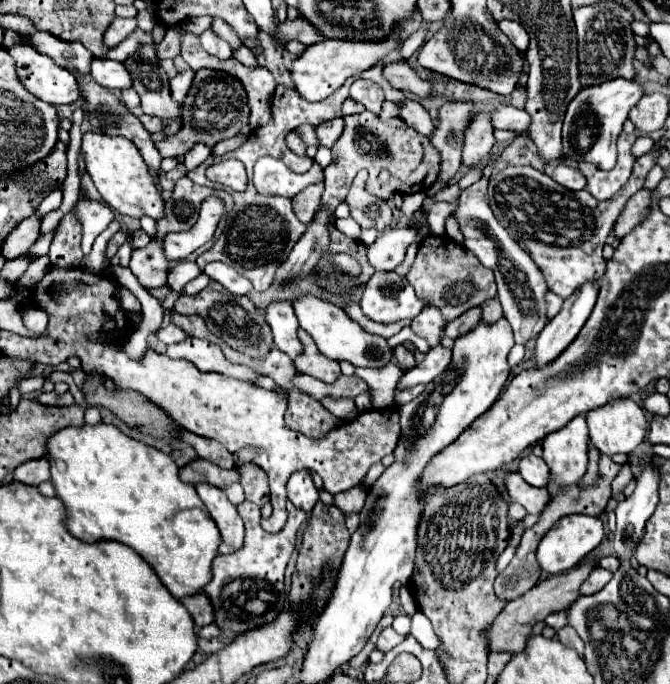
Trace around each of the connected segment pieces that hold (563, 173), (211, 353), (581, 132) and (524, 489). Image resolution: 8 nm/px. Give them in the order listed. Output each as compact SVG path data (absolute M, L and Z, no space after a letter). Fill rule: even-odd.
M565 163L557 165L553 169L551 177L553 177L553 181L557 181L559 185L563 185L563 187L567 187L571 191L579 191L579 189L587 187L587 179L583 177L583 173L579 169L575 169L575 167L565 165Z
M185 339L181 343L167 345L165 355L171 359L187 359L195 363L203 373L221 373L249 383L253 383L253 379L259 377L259 373L255 373L251 367L229 363L223 357L221 349L209 339Z
M613 79L595 87L581 89L577 97L569 103L567 117L563 121L563 157L583 159L603 169L611 169L617 161L615 141L629 115L629 109L641 97L643 97L643 87L637 81L627 81L627 79Z
M507 473L505 487L507 487L511 501L523 505L527 509L527 513L531 513L531 515L539 515L549 503L547 489L539 489L539 487L525 483L519 473Z

